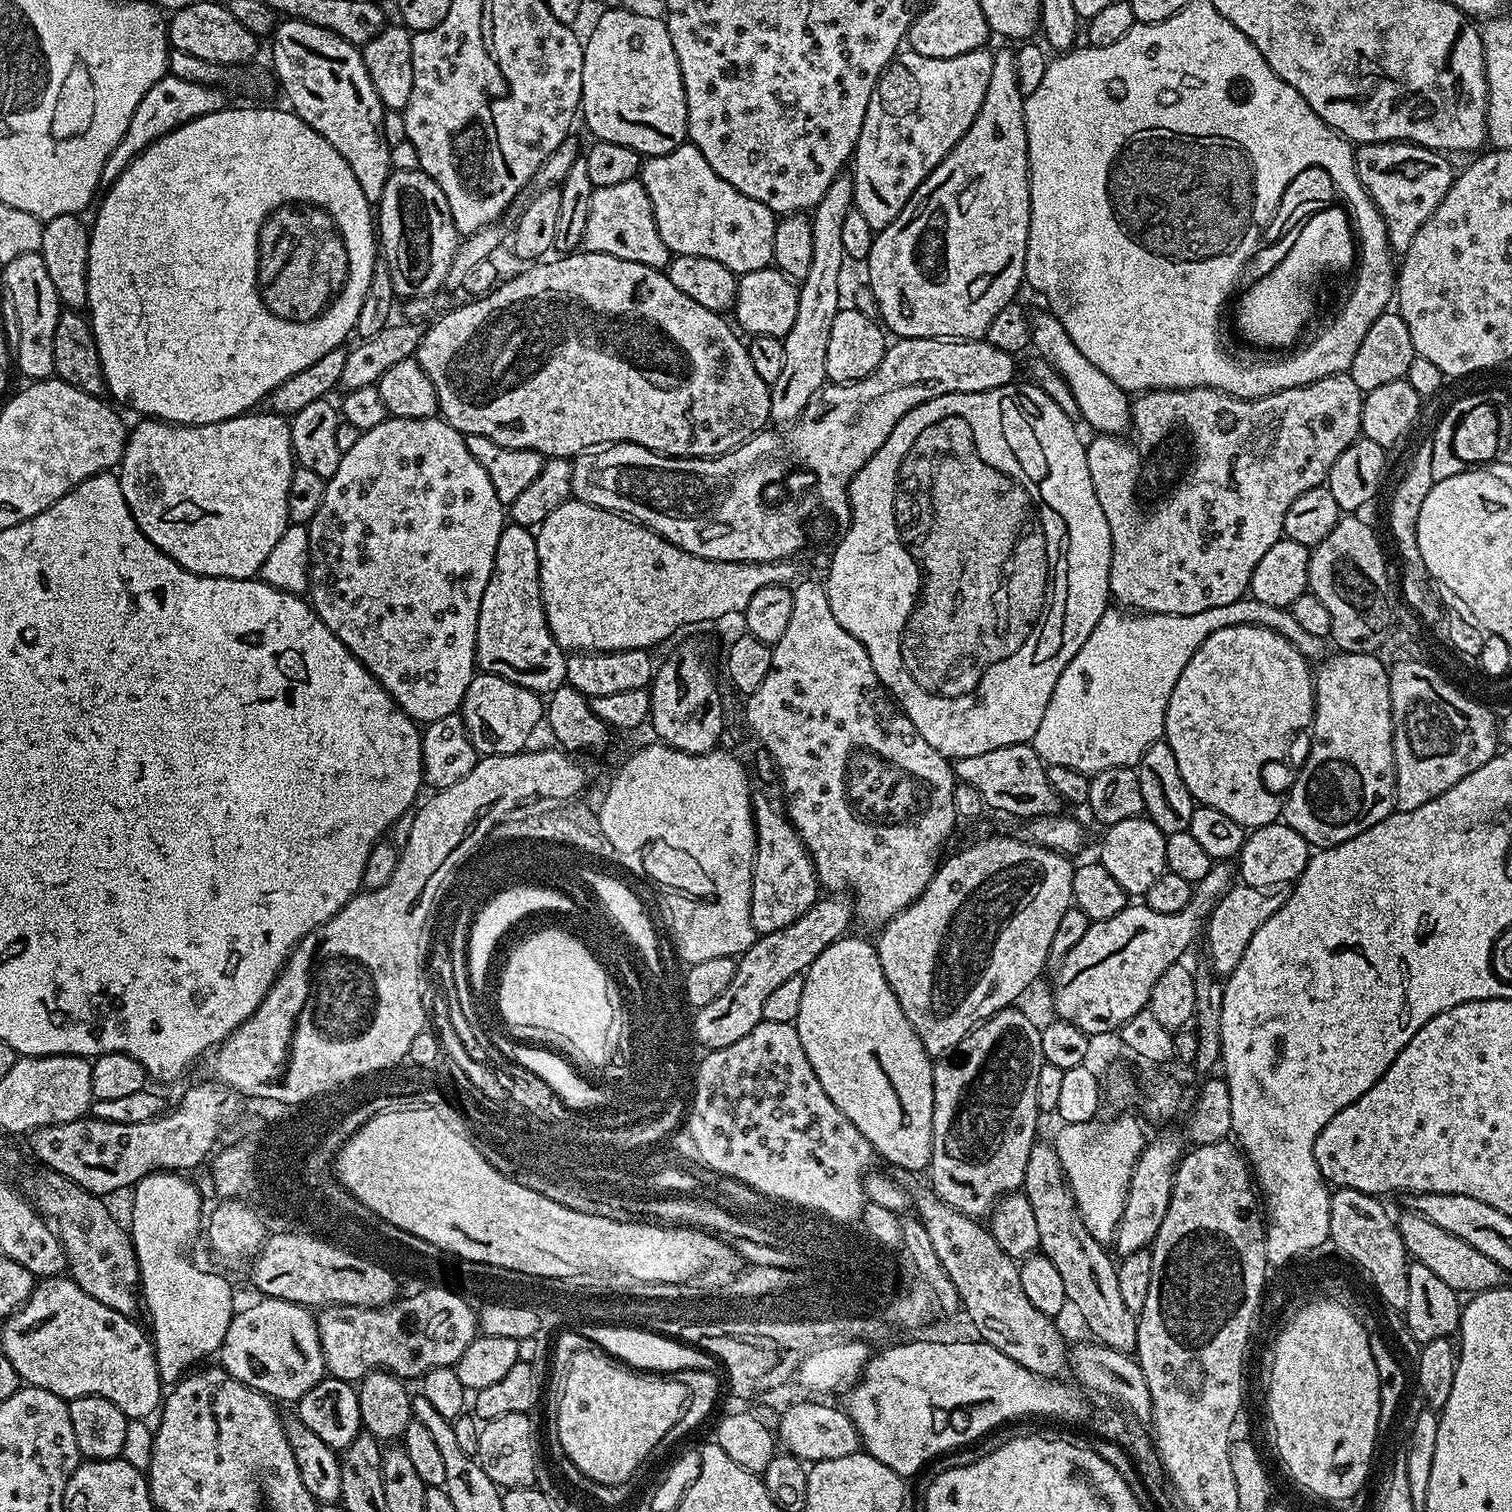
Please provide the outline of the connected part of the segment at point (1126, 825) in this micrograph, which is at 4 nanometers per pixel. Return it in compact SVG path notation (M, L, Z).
M1144 816L1126 818L1126 822L1107 825L1104 841L1100 844L1098 862L1110 870L1118 886L1126 890L1129 897L1140 898L1154 886L1154 882L1168 867L1166 862L1166 842L1168 837L1154 822Z

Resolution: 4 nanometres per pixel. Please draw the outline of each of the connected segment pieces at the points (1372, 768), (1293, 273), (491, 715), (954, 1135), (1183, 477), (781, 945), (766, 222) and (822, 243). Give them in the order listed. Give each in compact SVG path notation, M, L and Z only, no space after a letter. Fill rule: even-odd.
M1337 651L1335 655L1329 655L1319 665L1321 668L1315 669L1316 714L1310 725L1312 745L1288 792L1288 800L1286 796L1282 804L1283 823L1298 830L1298 834L1302 834L1308 845L1316 850L1332 848L1362 834L1362 830L1370 830L1370 826L1382 822L1382 818L1396 808L1388 668L1376 654L1370 652Z
M1329 210L1323 215L1316 216L1311 224L1303 232L1298 241L1295 241L1291 250L1285 252L1278 260L1280 261L1270 272L1252 283L1240 296L1234 308L1236 328L1252 344L1258 344L1262 348L1293 347L1298 341L1306 320L1312 312L1312 300L1310 292L1305 288L1306 284L1314 281L1326 270L1342 270L1355 263L1356 239L1351 219L1346 210Z
M489 672L473 675L470 686L466 686L466 694L460 703L459 716L464 720L464 728L468 732L468 740L476 747L480 756L509 756L515 752L523 752L527 739L533 732L538 720L545 717L546 704L541 693L531 692L526 686L518 686L501 676Z
M1020 1006L1004 1008L990 1019L983 1020L975 1030L968 1033L966 1038L962 1038L962 1042L958 1042L956 1048L933 1063L934 1106L932 1107L932 1162L930 1165L932 1184L930 1188L938 1198L942 1198L942 1202L946 1202L946 1206L954 1206L954 1210L973 1218L984 1218L991 1213L1001 1198L1007 1196L1009 1192L1017 1191L1023 1185L1031 1148L1038 1143L1036 1119L1041 1119L1042 1116L1038 1106L1038 1070L1042 1070L1044 1064L1040 1028L1020 1009Z
M1339 372L1330 378L1318 378L1318 382L1275 392L1257 400L1234 398L1231 392L1220 392L1217 388L1163 388L1139 393L1130 405L1132 444L1126 444L1120 436L1103 434L1093 435L1093 440L1089 439L1086 444L1090 482L1094 482L1094 494L1098 494L1102 514L1106 514L1106 522L1110 526L1112 561L1108 591L1111 599L1121 609L1135 610L1140 614L1157 612L1186 617L1190 614L1202 614L1214 606L1230 606L1230 602L1245 599L1252 586L1254 566L1258 566L1258 562L1262 562L1262 557L1266 555L1266 550L1270 550L1270 546L1274 546L1274 542L1284 536L1286 510L1294 506L1294 498L1302 498L1306 490L1321 487L1327 481L1334 462L1338 462L1338 454L1342 454L1342 450L1346 450L1346 446L1350 446L1355 440L1361 439L1364 393L1358 386L1354 386L1352 375Z
M828 894L817 899L798 922L790 922L782 930L774 930L770 934L760 936L754 941L743 956L739 957L734 974L734 982L710 1002L710 1006L701 1008L695 1015L693 1030L697 1042L705 1049L734 1046L738 1038L746 1038L754 1026L764 1019L762 1006L766 1006L766 998L770 993L782 986L782 982L807 972L808 967L836 940L841 939L849 931L848 923L854 920L854 904L847 895Z
M682 143L665 156L647 157L638 179L650 198L658 234L662 234L669 253L714 258L737 274L762 270L772 264L777 213L730 186L692 143Z
M841 174L830 182L826 194L811 209L812 241L814 242L814 262L810 262L810 271L806 278L798 284L798 314L794 317L794 326L782 337L786 358L782 358L782 371L778 373L778 382L770 385L770 420L773 425L787 426L800 419L806 406L826 383L826 346L830 343L830 326L834 326L834 318L840 312L840 271L846 265L846 257L842 250L842 226L846 214L854 210L854 182L851 175Z

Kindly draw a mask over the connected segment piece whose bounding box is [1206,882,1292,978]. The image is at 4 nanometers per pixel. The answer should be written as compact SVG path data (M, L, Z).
M1243 882L1233 883L1228 889L1228 893L1212 907L1212 911L1206 917L1206 928L1208 924L1208 960L1211 971L1226 978L1242 962L1242 954L1246 954L1246 946L1250 946L1250 938L1254 938L1254 933L1258 931L1258 926L1266 922L1290 898L1292 884L1279 884L1278 886L1266 886L1265 888L1255 888Z

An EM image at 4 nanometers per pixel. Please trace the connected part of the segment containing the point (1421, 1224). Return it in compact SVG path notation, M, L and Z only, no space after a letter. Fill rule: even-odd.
M1405 1211L1403 1215L1404 1217L1398 1220L1398 1227L1409 1257L1415 1263L1434 1270L1434 1274L1438 1274L1438 1278L1442 1278L1442 1282L1446 1282L1446 1286L1453 1288L1457 1294L1475 1294L1491 1288L1505 1287L1506 1274L1502 1266L1494 1262L1494 1258L1486 1258L1482 1250L1474 1250L1474 1246L1462 1242L1462 1238L1446 1234L1442 1226L1434 1226L1434 1222L1422 1218L1416 1212Z

